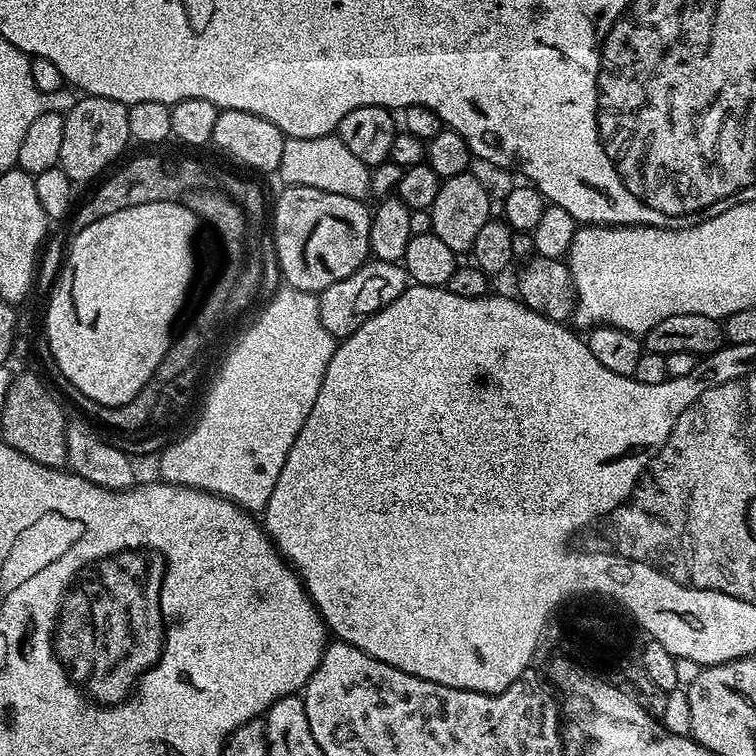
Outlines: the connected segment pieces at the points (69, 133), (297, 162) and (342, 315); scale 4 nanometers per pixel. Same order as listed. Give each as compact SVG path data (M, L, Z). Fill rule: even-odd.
M85 95L77 99L73 108L64 116L62 154L58 166L74 182L92 180L99 172L107 173L117 163L115 160L123 154L127 144L130 144L128 105L114 102L110 98Z
M339 135L322 138L288 138L282 146L282 162L278 176L288 186L314 186L314 190L326 190L330 194L346 194L346 198L364 200L369 195L372 177L369 165L358 162L358 157L342 142Z
M369 259L361 268L354 270L350 278L342 278L342 282L334 282L334 286L326 286L326 290L319 293L322 326L326 326L328 333L336 337L337 341L345 340L354 334L354 330L358 330L358 326L362 326L362 322L401 296L409 284L403 263L391 264L385 260Z

